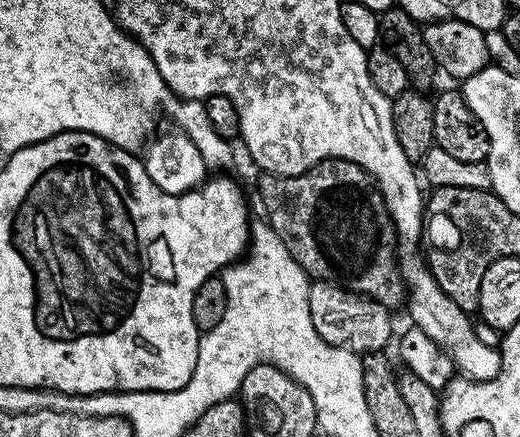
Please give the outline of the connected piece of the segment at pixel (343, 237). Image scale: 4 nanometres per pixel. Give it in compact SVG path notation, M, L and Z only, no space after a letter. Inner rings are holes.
M323 159L306 169L306 173L264 173L259 177L260 203L264 206L263 218L267 219L274 233L282 237L282 245L290 249L290 257L294 257L294 261L302 265L309 280L337 282L348 291L365 295L389 309L395 309L400 302L400 306L405 302L404 282L400 276L400 265L396 262L396 227L392 224L382 193L376 188L371 175L345 159Z

